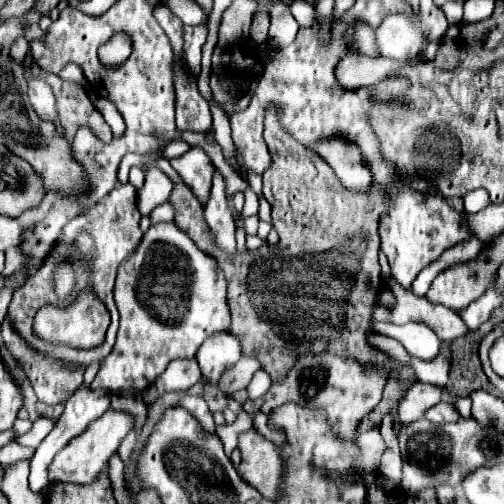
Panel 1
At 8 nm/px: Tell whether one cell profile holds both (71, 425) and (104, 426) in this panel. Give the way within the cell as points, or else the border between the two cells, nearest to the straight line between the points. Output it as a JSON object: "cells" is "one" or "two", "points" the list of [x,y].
{"cells":"two","points":[[50,484],[48,470],[55,455],[71,439],[86,431],[87,427],[95,422],[95,419],[99,419],[110,408]]}

